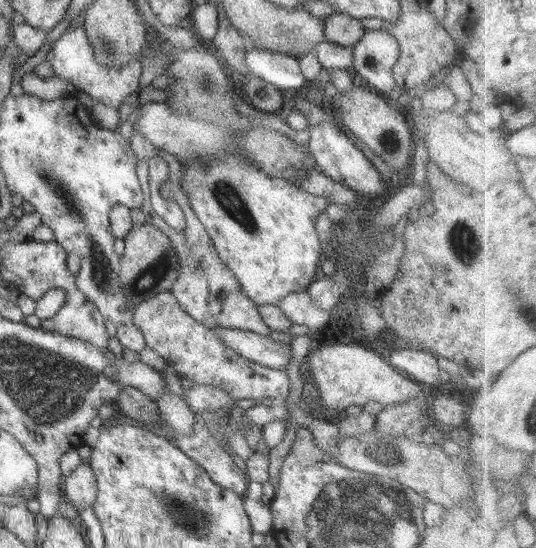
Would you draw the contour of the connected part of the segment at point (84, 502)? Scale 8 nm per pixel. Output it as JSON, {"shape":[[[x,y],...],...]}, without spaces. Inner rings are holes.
{"shape":[[[82,462],[71,474],[65,475],[61,490],[67,494],[71,503],[80,512],[82,508],[94,505],[97,494],[97,483],[91,465]]]}

